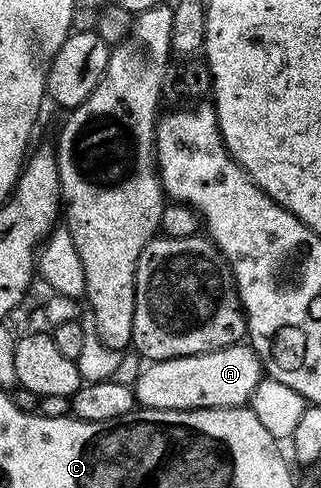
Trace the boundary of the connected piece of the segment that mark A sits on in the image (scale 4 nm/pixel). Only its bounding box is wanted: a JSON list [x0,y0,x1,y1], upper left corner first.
[134,344,262,410]

